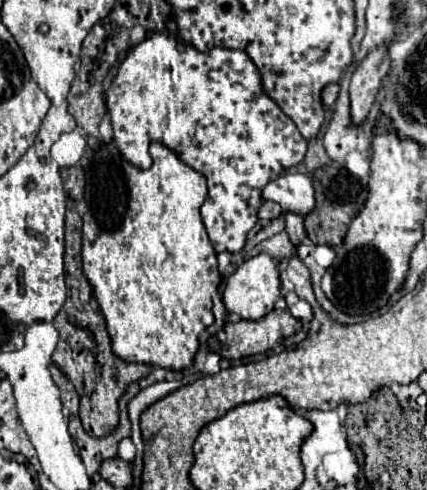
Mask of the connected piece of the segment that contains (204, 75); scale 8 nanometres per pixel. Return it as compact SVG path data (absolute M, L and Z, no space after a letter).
M155 33L129 49L127 57L117 65L117 75L107 89L107 109L113 125L113 141L125 161L139 169L149 169L151 155L147 143L157 141L207 179L209 197L201 207L201 217L215 253L237 253L243 249L247 233L257 223L263 187L277 179L281 171L301 163L307 151L307 141L297 133L293 121L265 95L257 65L245 51L237 49L215 47L201 53L191 45Z

